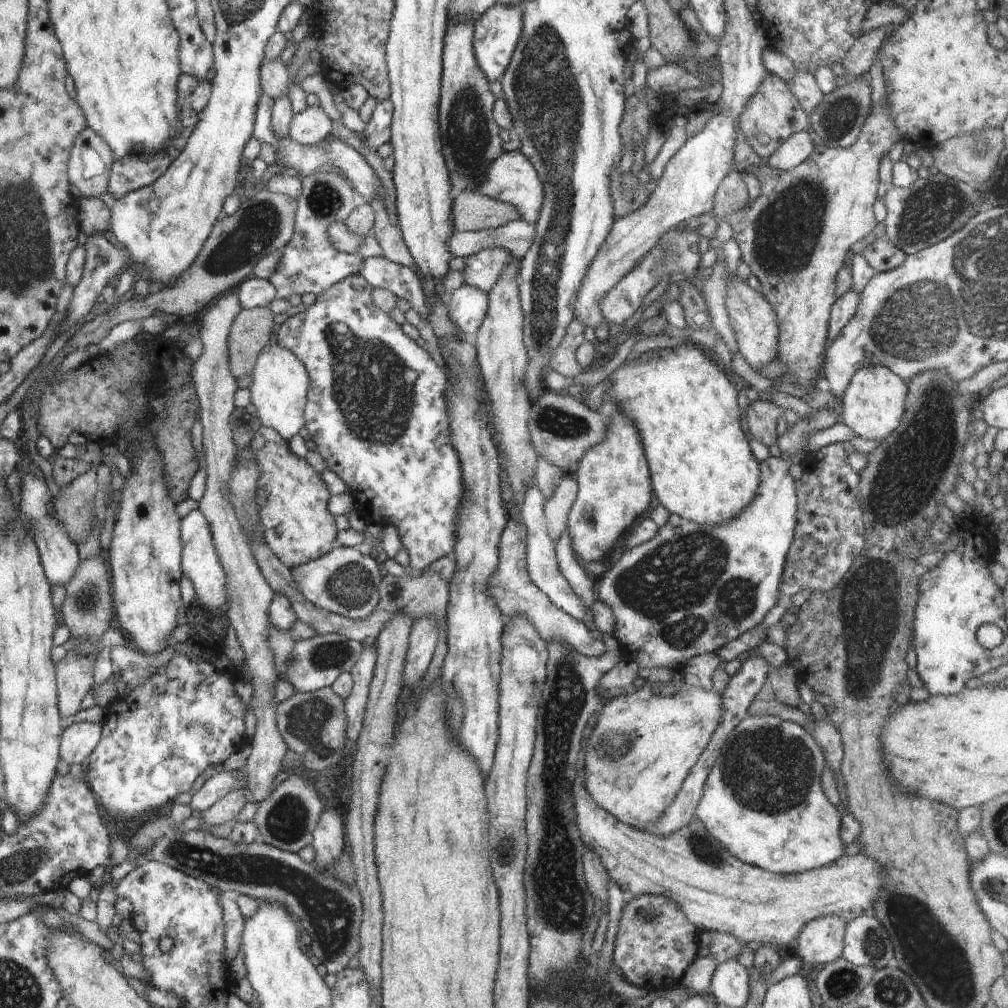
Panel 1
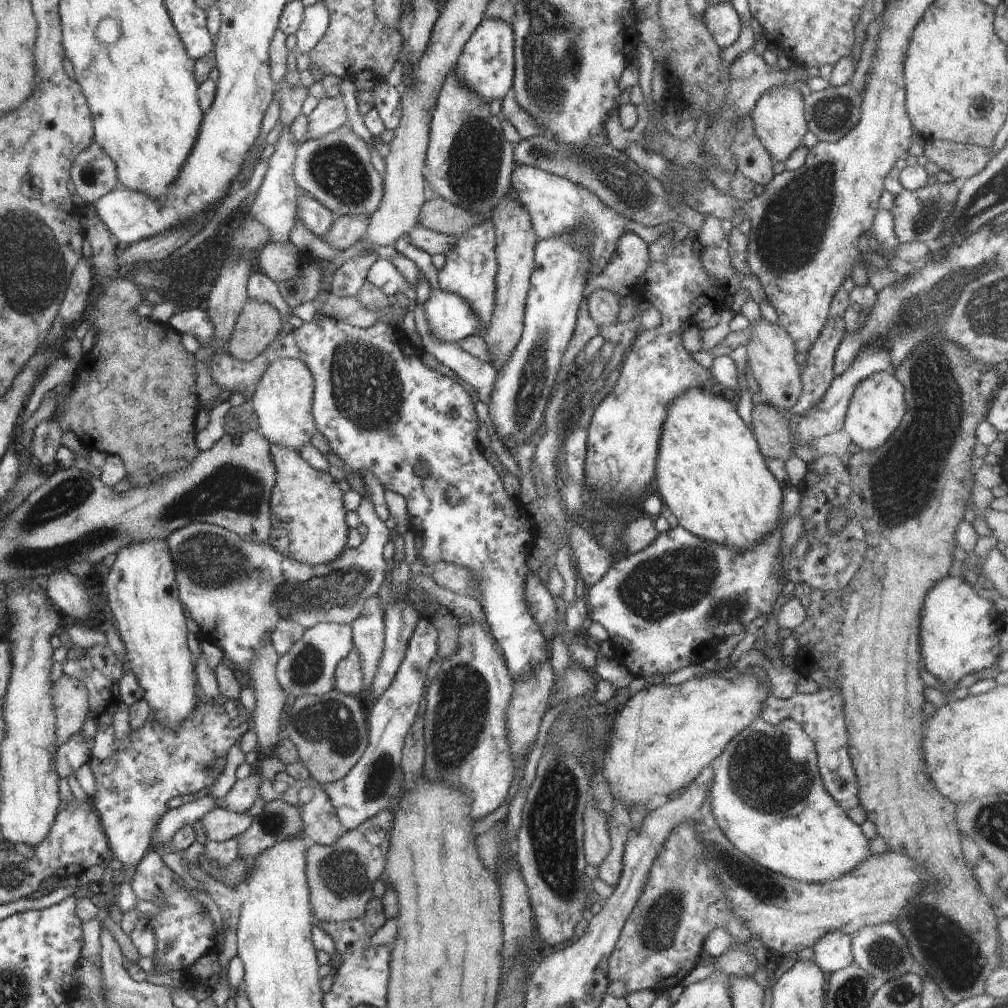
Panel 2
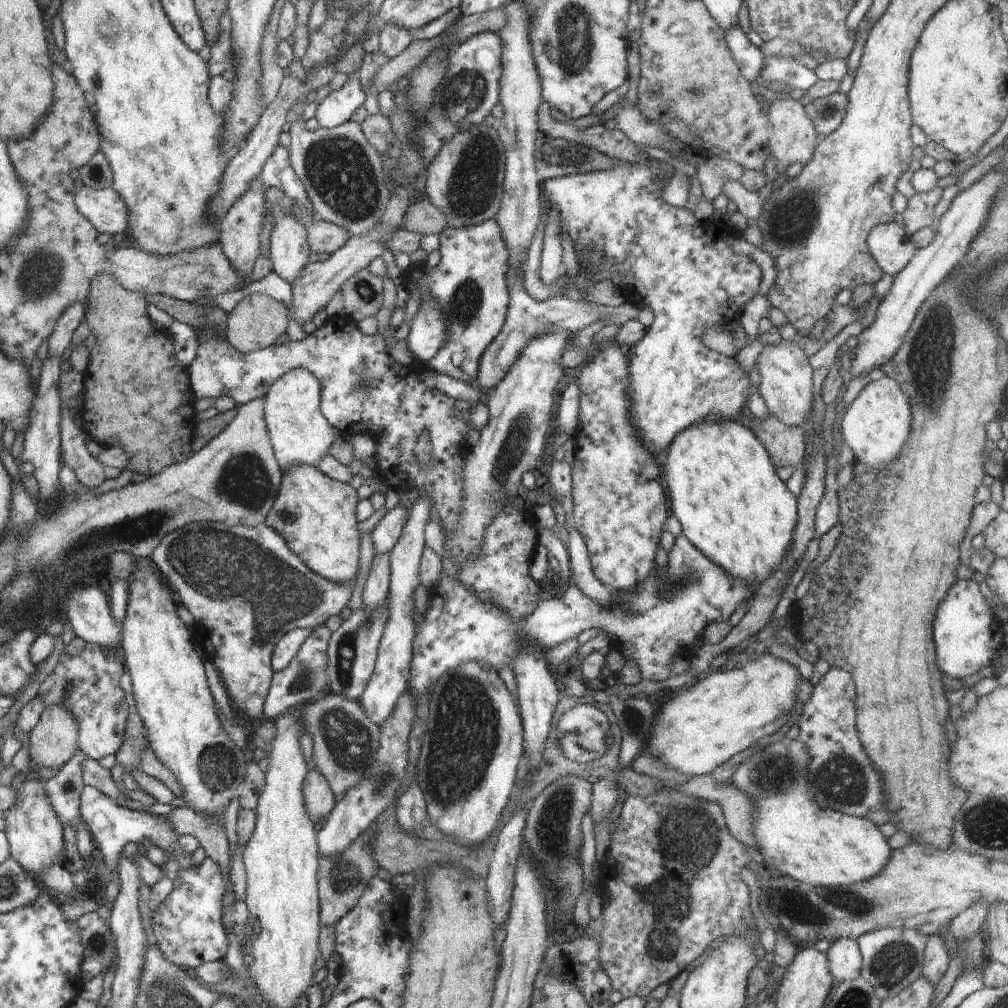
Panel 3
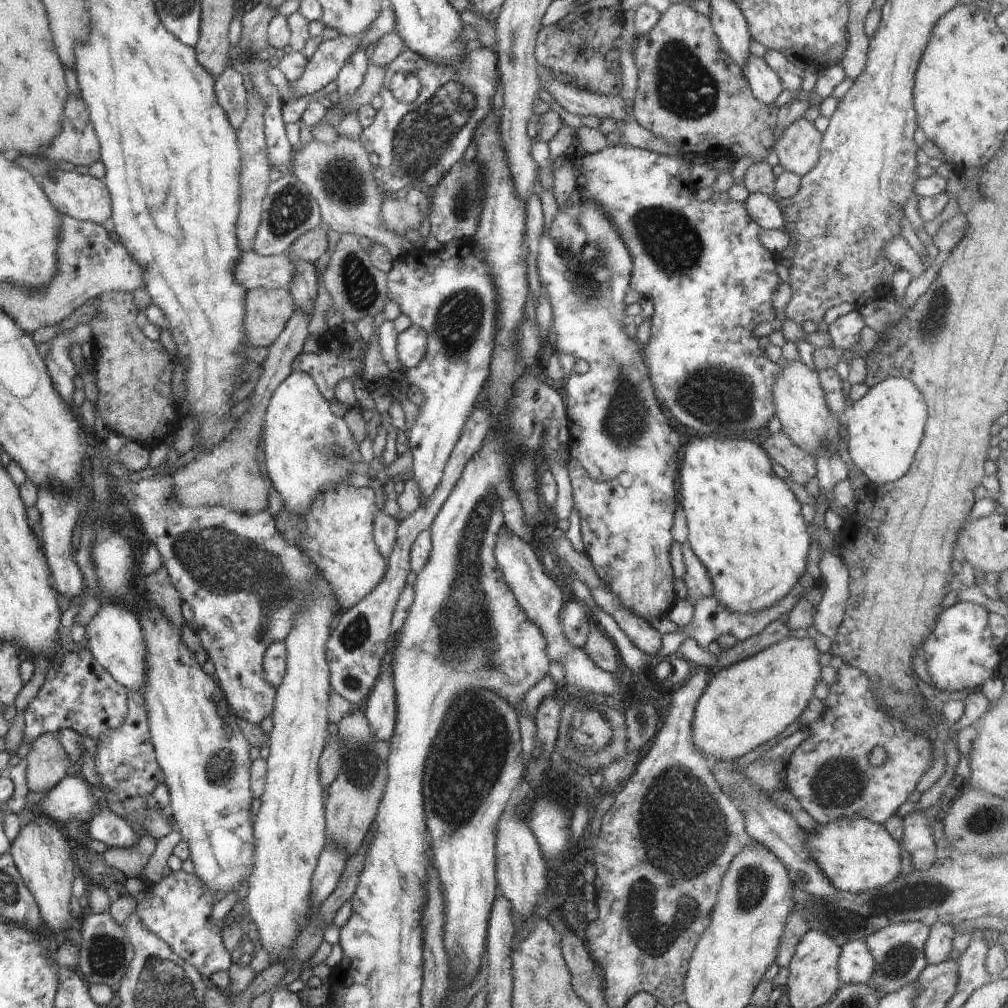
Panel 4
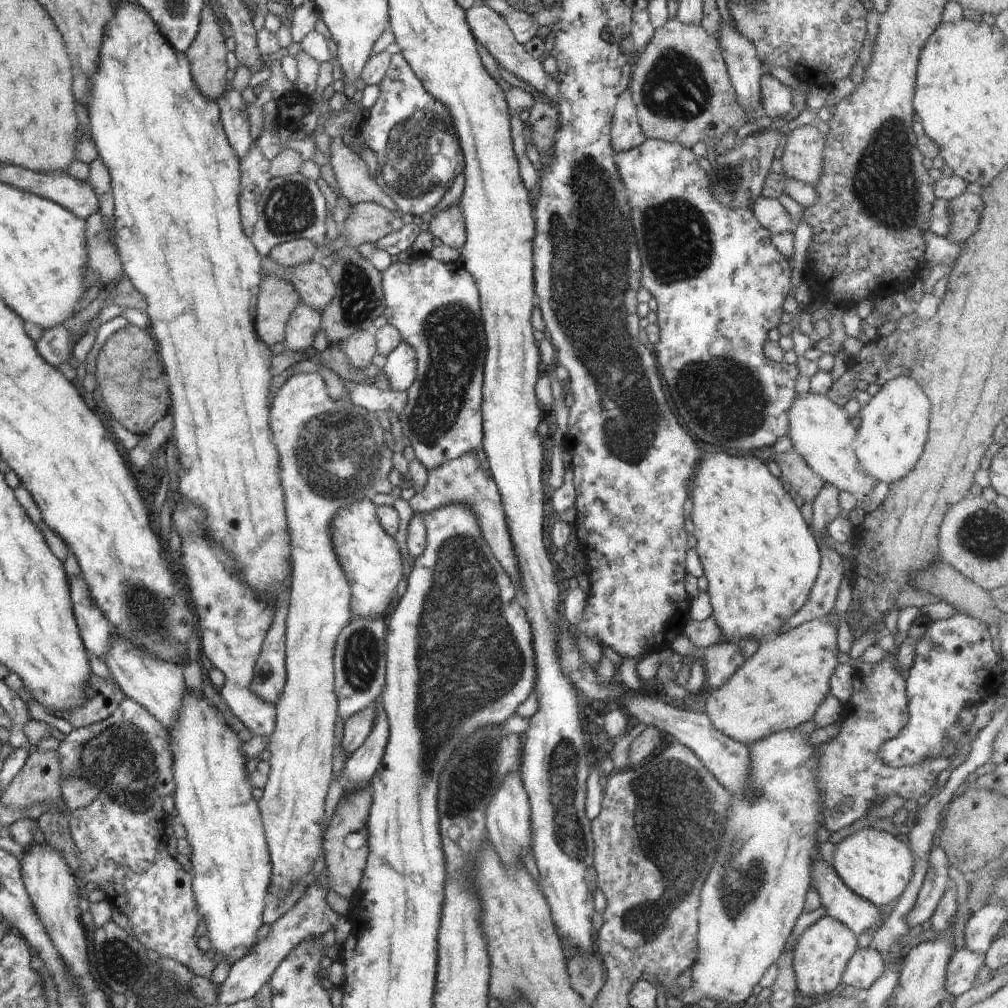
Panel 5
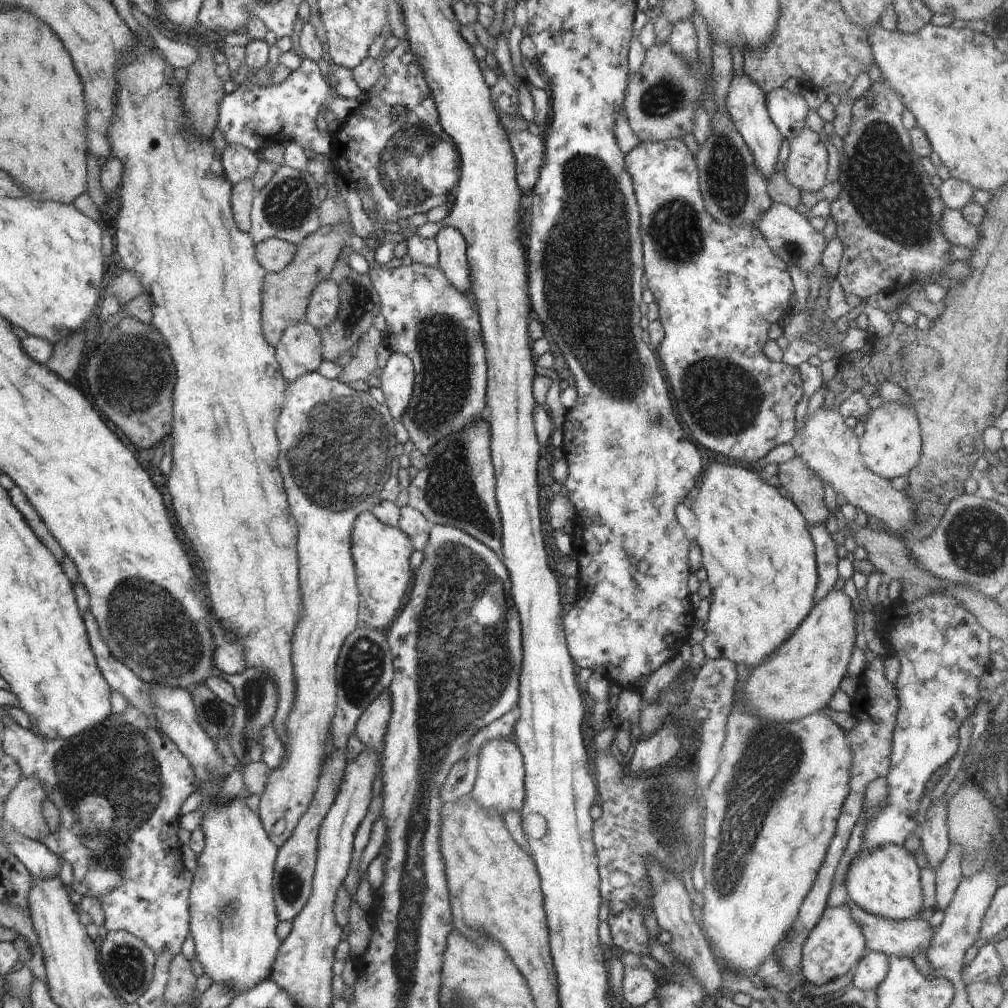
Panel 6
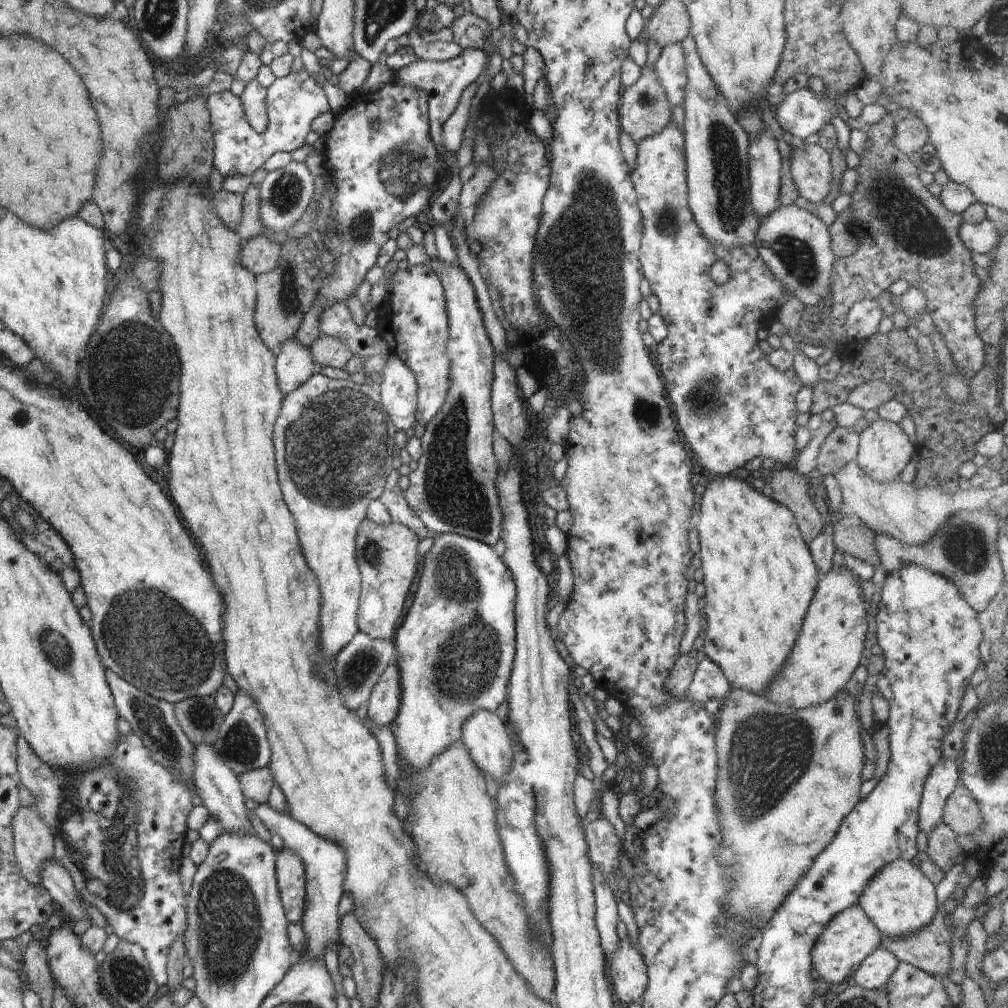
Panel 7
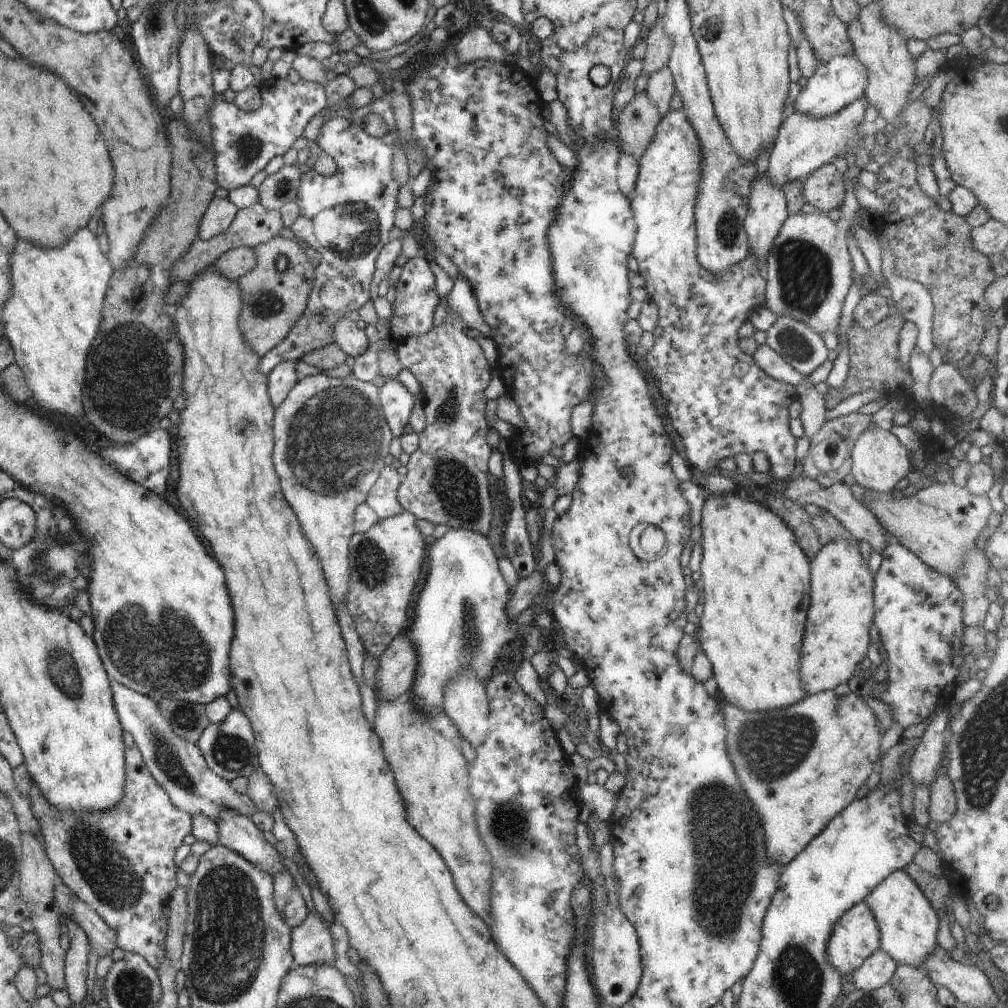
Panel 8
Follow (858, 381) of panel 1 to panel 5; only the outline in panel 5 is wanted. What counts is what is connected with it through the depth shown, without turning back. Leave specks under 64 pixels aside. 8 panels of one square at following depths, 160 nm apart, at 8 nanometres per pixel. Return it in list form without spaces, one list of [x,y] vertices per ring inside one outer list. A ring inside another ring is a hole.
[[[897,377],[881,386],[880,391],[871,400],[861,406],[858,413],[860,428],[857,430],[855,454],[864,471],[878,482],[891,484],[904,478],[914,464],[918,462],[924,442],[928,438],[928,416],[930,416],[930,400],[910,377]]]

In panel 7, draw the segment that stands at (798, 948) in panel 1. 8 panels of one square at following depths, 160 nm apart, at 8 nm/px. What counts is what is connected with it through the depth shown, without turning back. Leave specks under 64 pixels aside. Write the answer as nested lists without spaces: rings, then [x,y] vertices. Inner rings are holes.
[[[878,947],[861,962],[853,977],[858,986],[868,990],[884,989],[899,960],[884,947]]]

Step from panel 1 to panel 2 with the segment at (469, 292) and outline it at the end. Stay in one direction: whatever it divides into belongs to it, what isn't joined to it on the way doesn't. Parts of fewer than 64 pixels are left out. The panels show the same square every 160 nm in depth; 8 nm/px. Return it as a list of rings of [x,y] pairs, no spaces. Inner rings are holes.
[[[429,288],[428,300],[422,304],[430,322],[430,332],[444,344],[457,344],[460,340],[475,335],[480,322],[468,304],[458,294]]]

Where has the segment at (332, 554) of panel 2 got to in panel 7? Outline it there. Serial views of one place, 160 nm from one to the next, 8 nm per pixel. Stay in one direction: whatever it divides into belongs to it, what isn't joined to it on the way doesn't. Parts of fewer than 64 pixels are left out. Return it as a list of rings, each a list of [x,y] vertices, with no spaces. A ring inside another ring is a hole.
[[[363,518],[355,542],[355,557],[361,574],[357,625],[369,637],[392,642],[404,616],[408,590],[416,578],[419,542],[420,538],[407,526],[394,522],[378,524]]]

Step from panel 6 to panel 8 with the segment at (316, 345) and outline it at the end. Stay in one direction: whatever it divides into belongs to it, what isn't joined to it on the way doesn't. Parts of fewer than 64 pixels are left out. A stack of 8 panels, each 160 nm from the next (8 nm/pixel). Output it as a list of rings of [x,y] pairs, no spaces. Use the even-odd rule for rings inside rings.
[[[284,361],[275,366],[267,376],[267,391],[275,410],[284,402],[293,386],[299,381],[294,361]]]

